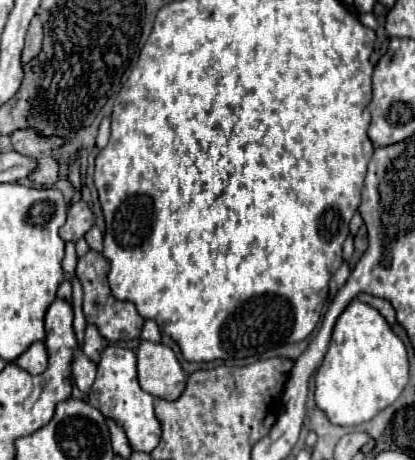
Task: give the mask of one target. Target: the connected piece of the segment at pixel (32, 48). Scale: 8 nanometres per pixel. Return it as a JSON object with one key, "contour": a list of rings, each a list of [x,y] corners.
{"contour":[[[35,16],[33,22],[29,24],[29,30],[27,30],[27,36],[25,36],[21,62],[29,62],[33,56],[37,56],[37,52],[41,50],[41,40],[43,40],[43,26],[41,26],[39,18]]]}

